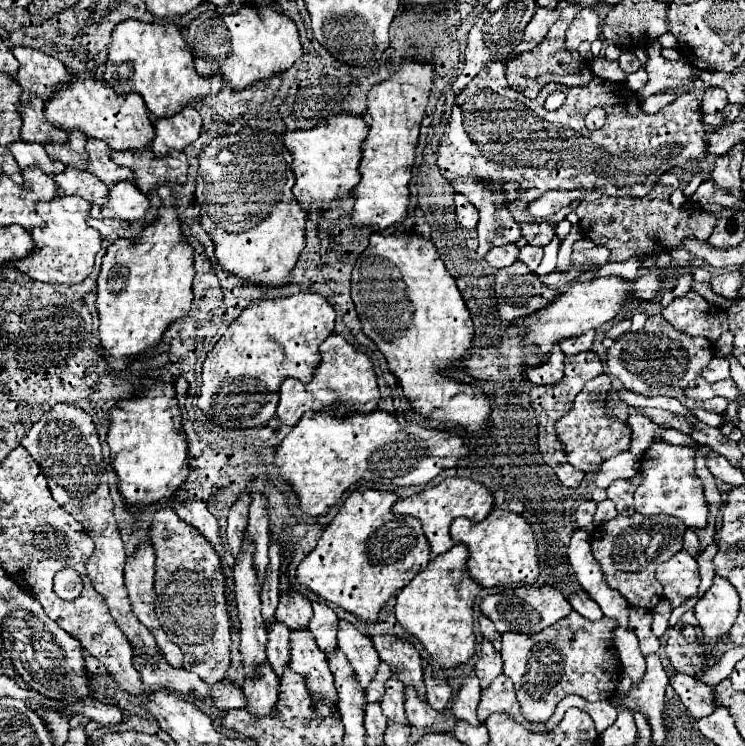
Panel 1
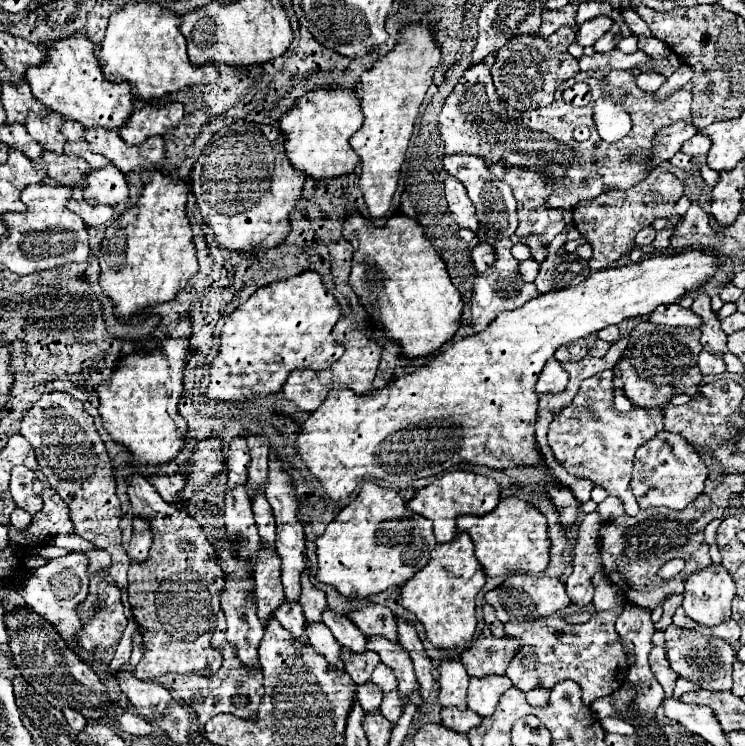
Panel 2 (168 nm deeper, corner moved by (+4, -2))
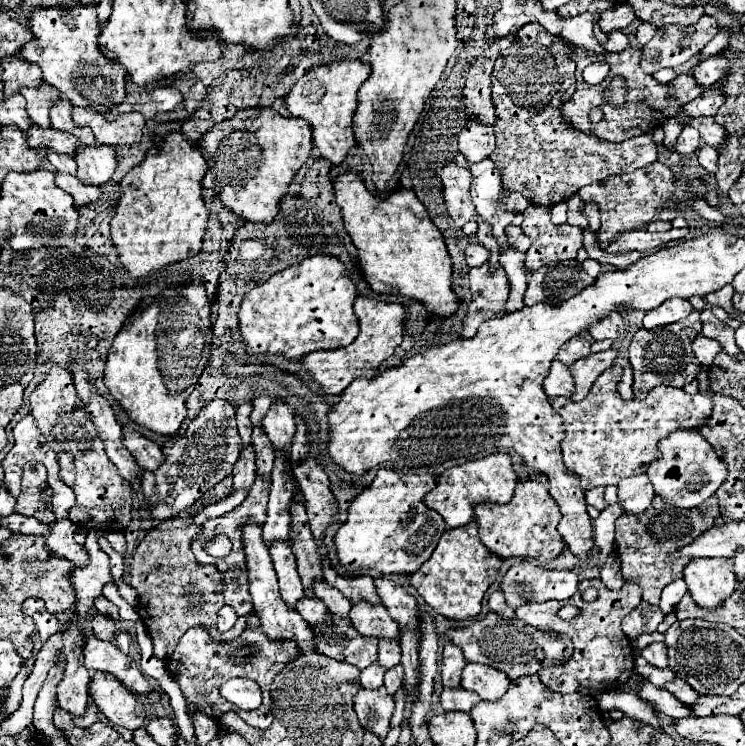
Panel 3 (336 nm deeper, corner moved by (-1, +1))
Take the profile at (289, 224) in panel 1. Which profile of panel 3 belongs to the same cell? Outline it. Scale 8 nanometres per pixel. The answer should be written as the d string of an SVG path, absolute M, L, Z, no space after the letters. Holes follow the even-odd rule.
M241 109L231 119L217 123L205 135L229 137L229 133L253 133L253 137L257 137L257 149L261 149L261 157L257 157L257 173L253 173L249 181L233 181L233 185L221 185L217 197L229 213L241 217L243 221L271 223L279 213L275 209L279 209L279 203L293 183L293 177L309 159L313 149L311 127L303 119L285 119L275 109Z

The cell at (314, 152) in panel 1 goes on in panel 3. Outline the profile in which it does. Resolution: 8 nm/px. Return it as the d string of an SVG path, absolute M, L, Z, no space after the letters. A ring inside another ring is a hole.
M359 59L331 61L301 77L287 95L285 105L291 117L309 121L313 129L313 145L321 151L321 157L331 161L333 165L343 163L347 153L355 147L351 119L357 107L357 91L369 77L369 73L371 73L369 65Z

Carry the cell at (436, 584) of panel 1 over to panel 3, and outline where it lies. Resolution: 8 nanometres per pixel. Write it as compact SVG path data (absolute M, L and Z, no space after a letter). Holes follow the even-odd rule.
M471 521L459 529L447 529L441 535L431 559L411 575L411 585L435 613L441 613L451 621L467 621L481 613L483 595L495 581L499 567L501 559L485 549L477 535L477 523Z

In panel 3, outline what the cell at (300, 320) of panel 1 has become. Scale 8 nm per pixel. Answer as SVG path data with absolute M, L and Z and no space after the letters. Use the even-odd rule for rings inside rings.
M313 255L293 267L275 273L263 285L257 285L245 295L241 309L237 313L239 333L241 339L245 341L247 355L253 357L259 353L271 353L271 355L281 355L285 359L295 359L295 357L305 357L319 349L333 351L347 347L359 333L357 317L353 313L355 297L357 297L357 289L349 279L343 263L329 255Z

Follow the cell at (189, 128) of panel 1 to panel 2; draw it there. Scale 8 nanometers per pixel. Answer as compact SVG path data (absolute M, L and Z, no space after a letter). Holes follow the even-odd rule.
M180 102L166 104L144 104L136 108L128 122L118 130L120 138L128 144L140 144L148 136L160 136L174 128L184 116L184 106Z

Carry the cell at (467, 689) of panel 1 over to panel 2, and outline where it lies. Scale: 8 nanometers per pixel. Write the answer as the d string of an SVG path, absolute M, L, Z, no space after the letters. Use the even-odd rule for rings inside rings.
M446 660L438 666L438 700L442 706L466 708L468 674L466 668L456 660Z

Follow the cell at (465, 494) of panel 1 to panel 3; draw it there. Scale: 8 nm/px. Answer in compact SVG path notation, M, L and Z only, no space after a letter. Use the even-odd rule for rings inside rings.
M505 453L487 455L477 461L467 461L459 467L447 469L439 479L433 491L425 495L425 505L435 509L447 523L447 527L463 527L473 519L473 507L477 503L493 501L493 503L507 503L515 491L517 475L511 467L511 457Z

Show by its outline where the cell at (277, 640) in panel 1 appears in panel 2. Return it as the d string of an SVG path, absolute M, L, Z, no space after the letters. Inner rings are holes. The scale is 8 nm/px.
M260 544L258 548L254 582L256 582L258 616L262 624L266 624L268 616L272 616L278 604L284 600L284 590L280 582L280 556L274 550L268 550L264 544Z

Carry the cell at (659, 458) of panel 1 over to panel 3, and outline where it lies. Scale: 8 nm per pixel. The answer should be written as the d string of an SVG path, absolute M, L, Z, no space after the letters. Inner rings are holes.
M695 429L673 431L669 437L659 441L659 451L661 455L649 463L647 477L655 489L655 495L661 497L665 503L693 509L711 495L715 495L715 491L727 477L727 465L715 455L707 439L701 437Z

